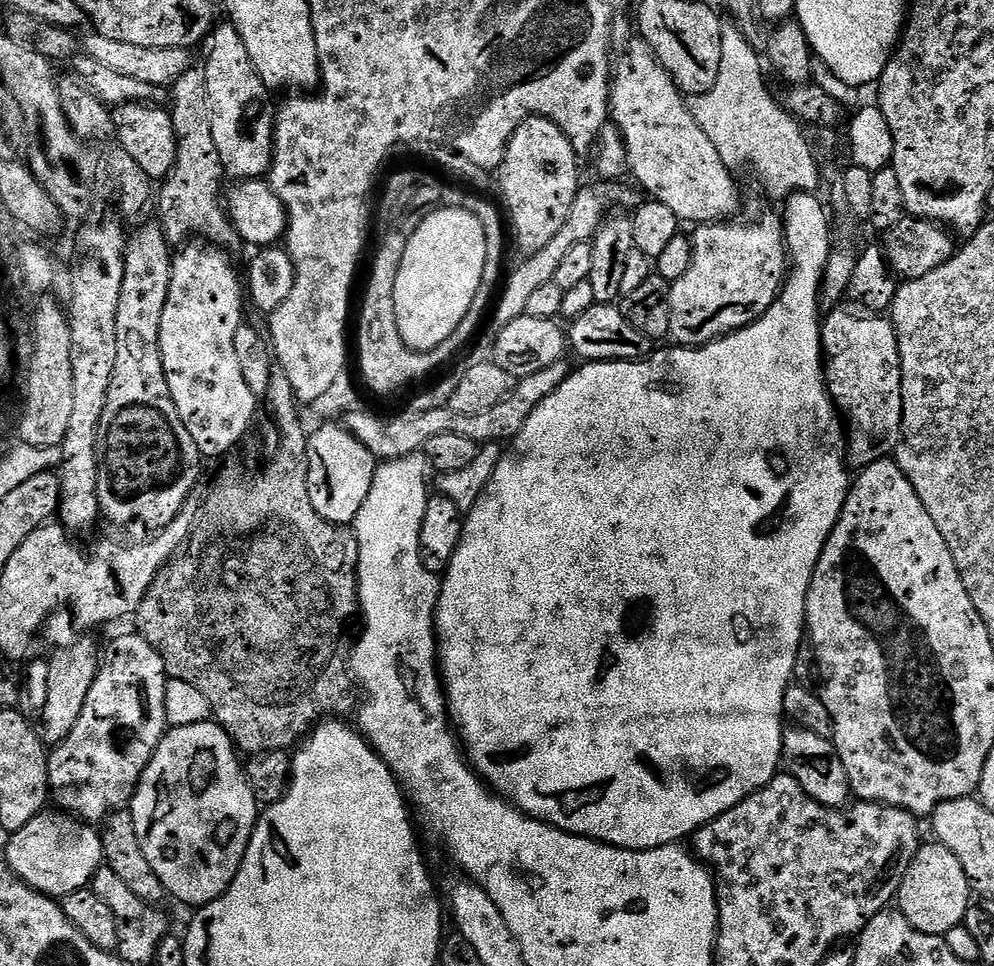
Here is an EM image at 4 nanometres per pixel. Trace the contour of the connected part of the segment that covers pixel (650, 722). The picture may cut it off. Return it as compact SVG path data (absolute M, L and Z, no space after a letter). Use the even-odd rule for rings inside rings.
M795 192L795 193L793 193L793 195L792 195L792 196L789 196L789 197L788 197L788 199L787 199L787 200L785 200L785 201L783 201L783 204L782 204L782 208L784 208L784 212L783 212L783 211L782 211L782 219L783 219L783 221L784 221L784 238L785 238L785 241L786 241L786 248L787 248L787 251L788 251L788 252L789 252L789 253L790 253L790 264L791 264L791 268L790 268L790 271L789 271L789 272L788 272L788 273L787 273L787 276L786 276L786 279L785 279L785 281L784 281L784 283L783 283L783 285L782 285L782 287L781 287L781 290L780 290L780 295L779 295L779 296L777 296L777 297L776 297L776 300L775 300L775 302L774 302L774 303L772 303L772 305L771 305L771 306L770 306L770 310L766 310L766 314L762 314L762 315L761 315L761 316L760 316L760 317L759 317L759 318L758 318L758 319L757 319L757 320L755 320L755 322L753 322L753 324L748 324L748 325L746 325L746 326L745 326L745 327L744 327L744 328L740 328L740 329L739 329L739 330L737 330L737 331L736 331L736 332L729 332L729 333L728 333L728 335L726 335L726 336L722 336L722 337L720 337L720 339L718 339L718 340L712 340L712 341L711 341L711 342L709 342L709 343L708 343L708 344L701 344L701 345L699 345L699 346L671 346L671 347L672 347L672 348L664 348L664 349L662 349L662 350L661 350L661 352L660 352L660 349L659 349L659 350L656 350L656 351L653 351L653 353L652 353L652 355L651 355L651 356L649 356L649 357L648 357L648 359L646 359L646 360L602 360L602 361L599 361L599 362L588 362L588 363L585 363L585 364L584 364L584 365L583 365L583 366L580 366L580 367L584 367L584 368L580 368L580 369L578 369L578 370L577 370L577 372L576 372L576 369L575 369L575 371L573 371L573 372L572 372L572 373L571 373L571 374L569 374L569 376L567 376L567 378L566 378L566 379L565 379L565 380L564 380L564 381L563 381L563 382L562 382L562 386L558 386L558 390L554 390L554 394L550 394L550 398L546 398L546 402L542 402L542 403L541 403L541 404L539 404L539 406L538 406L538 407L537 407L537 408L535 408L535 409L534 409L534 410L533 410L533 411L532 411L532 413L531 413L531 414L530 414L530 418L529 418L529 419L528 419L528 421L527 421L527 422L526 422L526 426L522 426L522 430L521 430L521 431L520 431L520 432L519 432L519 434L518 434L518 435L516 435L516 439L515 439L515 440L513 440L513 441L511 441L511 444L510 444L510 448L512 448L512 452L508 452L508 451L505 451L505 452L504 452L504 453L503 453L503 455L501 455L501 457L500 457L500 461L499 461L499 462L498 462L498 466L497 466L497 467L496 467L496 469L495 469L495 470L494 470L494 474L493 474L493 475L492 475L492 477L491 477L491 478L490 478L490 482L489 482L489 483L488 483L488 485L487 485L487 486L486 486L486 490L485 490L485 491L484 491L484 493L482 493L482 495L481 495L481 496L480 496L480 497L479 497L479 498L478 498L478 502L474 502L474 506L473 506L473 507L472 507L472 508L471 508L471 509L470 509L470 511L468 511L468 512L467 512L467 513L466 513L466 515L465 515L465 518L464 518L464 529L463 529L463 530L462 530L462 542L458 542L458 550L454 550L454 558L453 558L453 559L452 559L452 561L451 561L451 562L450 562L450 566L449 566L449 567L448 567L448 569L446 569L446 571L444 571L444 573L442 573L442 583L441 583L441 585L440 585L440 597L439 597L439 598L438 598L438 606L437 606L437 607L436 607L436 639L437 639L437 641L438 641L438 668L439 668L439 671L440 671L440 672L441 672L441 673L442 673L442 691L443 691L443 693L444 693L444 695L445 695L445 697L446 697L446 712L449 712L449 714L450 714L450 715L452 715L452 720L453 720L453 722L454 722L454 723L456 723L456 728L457 728L457 729L456 729L456 728L455 728L455 731L456 731L456 732L457 732L457 733L458 733L458 739L459 739L459 741L460 741L460 743L461 743L461 745L462 745L462 751L463 751L463 753L464 753L464 755L465 755L465 757L466 757L466 759L467 759L467 761L468 761L468 763L469 763L469 765L470 765L470 767L471 767L471 768L472 768L472 769L474 769L474 771L475 771L475 772L476 772L476 775L477 775L477 776L479 776L479 777L480 777L480 779L481 779L481 780L483 780L483 781L484 781L484 783L485 783L485 784L487 784L487 785L488 785L488 787L489 787L489 789L491 789L491 791L492 791L492 792L493 792L493 793L495 793L495 795L497 795L497 796L499 796L499 797L501 797L501 798L507 798L507 799L508 799L508 800L509 800L509 801L511 801L511 803L513 803L513 804L515 804L515 805L516 805L516 807L517 807L517 808L519 808L519 809L520 809L520 811L521 811L521 812L524 812L524 813L525 813L525 814L527 814L527 816L531 816L531 817L532 817L532 819L533 819L533 820L541 820L541 822L543 822L543 823L544 823L544 824L552 824L552 825L554 825L554 827L556 827L556 828L561 828L561 829L562 829L562 830L563 830L563 831L564 831L564 832L568 832L568 833L570 833L570 834L571 834L571 836L585 836L585 837L586 837L586 838L587 838L587 839L588 839L588 840L599 840L599 841L600 841L600 843L602 843L602 844L612 844L612 845L614 845L614 847L615 847L615 848L629 848L629 849L630 849L630 850L634 850L634 851L635 851L635 852L637 852L637 851L638 851L638 850L650 850L650 849L651 849L651 848L661 848L661 847L662 847L662 846L666 846L666 845L667 845L667 844L675 844L675 843L677 843L677 842L680 842L680 841L683 841L683 839L682 839L682 838L683 838L683 836L685 836L685 838L688 838L688 837L691 837L691 836L692 836L692 835L693 835L693 834L695 834L695 833L696 833L696 831L697 831L697 830L698 830L698 829L699 829L699 828L704 828L704 827L705 827L705 826L707 826L707 825L708 825L708 824L709 824L709 822L710 822L710 821L711 821L711 820L713 820L713 819L714 819L714 818L718 818L718 817L719 817L719 816L721 816L721 815L722 815L722 814L726 814L726 810L730 810L730 809L731 809L731 808L733 808L733 807L734 807L734 806L738 806L738 802L742 802L742 801L743 801L743 800L744 800L744 799L745 799L745 798L747 798L747 797L748 797L748 796L749 796L749 795L750 795L750 794L754 794L754 793L755 793L755 792L757 792L757 791L758 791L758 789L760 789L760 788L761 788L761 787L762 787L762 786L766 786L766 785L767 785L767 784L769 784L769 782L771 782L771 781L772 781L772 780L773 780L773 778L775 778L775 776L776 776L776 775L778 775L778 769L779 769L779 768L780 768L780 767L781 767L781 764L782 764L782 749L783 749L783 747L784 747L784 733L785 733L785 731L786 731L786 728L785 728L785 725L783 725L783 726L782 726L782 725L780 725L780 718L781 718L781 719L782 719L782 717L783 717L783 716L784 716L784 715L785 715L785 713L784 713L784 706L783 706L783 696L784 696L784 692L785 692L785 691L786 691L786 689L787 689L787 688L788 688L788 686L789 686L789 684L791 684L791 683L793 683L793 680L794 680L794 676L792 676L792 671L794 671L794 670L795 670L795 668L796 668L796 659L798 659L798 658L799 658L799 656L800 656L800 643L802 643L802 642L803 642L803 643L805 643L805 640L806 640L806 625L805 625L805 622L804 622L804 607L805 607L805 606L806 606L806 598L807 598L807 597L808 597L808 591L809 591L809 590L810 590L810 582L811 582L811 581L812 581L812 575L813 575L813 574L814 574L814 570L815 570L815 569L816 569L816 567L817 567L817 566L818 566L818 558L822 558L822 550L823 550L823 549L824 549L824 547L825 547L825 546L826 546L826 542L827 542L827 541L828 541L828 539L829 539L829 538L830 538L830 534L831 534L831 533L832 533L832 531L833 531L833 530L834 530L834 526L835 526L835 525L836 525L836 523L837 523L837 522L838 522L838 518L839 518L839 517L840 517L840 515L841 515L841 514L842 514L842 506L843 506L843 505L844 505L844 503L845 503L845 502L846 502L846 498L847 498L847 497L848 497L848 490L849 490L849 487L850 487L850 476L849 476L849 480L848 480L848 472L849 472L849 473L850 473L850 465L849 465L849 462L848 462L848 441L847 441L847 439L846 439L846 428L845 428L845 425L844 425L844 424L843 424L843 423L842 423L842 417L841 417L841 415L840 415L840 413L839 413L839 412L837 412L837 411L836 411L836 406L835 406L835 404L833 404L833 402L832 402L832 396L831 396L831 395L830 395L830 394L829 394L829 392L828 392L828 383L827 383L827 382L826 382L826 381L824 381L824 358L823 358L823 355L822 355L822 353L821 353L821 351L820 351L820 326L821 326L821 323L822 323L822 301L821 301L821 299L820 299L820 288L821 288L821 286L822 286L822 285L823 285L823 284L824 284L824 271L825 271L825 270L826 270L826 266L827 266L827 265L828 265L828 259L829 259L829 258L830 258L830 254L831 254L831 253L832 253L832 249L833 249L833 247L834 247L834 228L833 228L833 230L832 230L832 228L831 228L831 226L830 226L830 225L828 225L828 212L829 212L829 209L828 209L828 208L827 208L827 207L826 207L826 204L825 204L825 208L826 208L826 209L824 209L824 204L823 204L823 202L822 202L822 201L820 201L820 200L819 200L819 198L818 198L818 196L819 196L819 195L816 195L816 194L813 194L813 193L811 193L811 192Z

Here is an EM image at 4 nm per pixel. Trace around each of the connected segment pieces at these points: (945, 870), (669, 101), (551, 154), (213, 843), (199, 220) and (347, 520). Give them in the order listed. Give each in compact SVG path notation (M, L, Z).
M925 843L916 851L912 865L900 883L898 910L904 915L906 922L914 926L914 930L943 937L950 930L963 925L964 915L973 903L974 893L966 878L966 870L962 870L962 862L954 858L954 854L945 844L931 843Z
M642 38L635 39L636 40L629 42L628 53L626 53L621 60L618 60L618 63L615 65L611 82L612 98L610 102L610 120L613 125L616 125L616 127L620 129L623 145L628 156L628 166L631 178L633 177L637 180L635 183L639 185L641 189L644 187L645 190L649 192L647 195L651 197L651 199L662 202L662 206L670 206L670 210L674 210L674 214L682 222L688 223L689 220L689 222L692 223L692 226L699 226L701 224L715 224L717 222L731 221L733 217L735 217L732 215L740 208L740 188L736 185L736 176L734 175L734 172L723 164L722 158L719 157L714 142L710 142L710 138L703 132L702 126L695 120L691 107L686 103L685 93L680 91L679 86L672 80L671 74L660 65L659 60L657 60L655 54L652 53L651 46Z
M532 116L526 122L522 122L518 130L514 130L503 163L498 169L498 175L500 175L500 192L504 195L503 207L510 221L510 232L511 235L512 232L516 235L516 244L524 251L524 254L542 250L542 246L549 244L554 234L558 234L558 230L566 226L570 206L574 206L574 198L582 187L579 163L581 164L581 161L576 155L570 138L554 122L550 122L548 117Z
M215 722L191 724L190 726L182 726L181 728L169 727L162 738L162 742L158 746L158 750L154 750L154 754L142 774L140 785L136 788L136 793L130 801L134 830L138 834L138 842L142 842L142 854L146 854L146 862L150 862L150 867L154 869L154 874L158 874L158 878L162 878L164 891L171 899L173 896L174 899L181 900L184 904L196 904L195 906L203 906L214 902L227 890L230 882L234 882L234 878L242 866L242 858L246 854L246 846L250 842L252 831L256 829L258 805L256 796L252 793L252 787L248 785L248 774L245 765L242 763L242 760L240 764L239 758L241 759L238 755L236 745L225 734L223 728Z
M189 67L176 79L170 88L170 104L171 100L170 111L174 134L178 137L178 154L172 175L158 188L158 223L173 246L183 245L191 232L197 232L201 241L214 244L217 248L233 250L241 247L240 235L236 233L222 199L222 188L220 192L220 179L225 179L226 173L218 154L218 145L214 142L212 107L203 67Z
M324 424L310 436L308 450L308 493L310 502L322 518L331 524L351 525L355 521L358 510L362 510L362 502L366 502L366 494L370 494L370 482L374 482L374 474L378 461L354 434L336 424Z

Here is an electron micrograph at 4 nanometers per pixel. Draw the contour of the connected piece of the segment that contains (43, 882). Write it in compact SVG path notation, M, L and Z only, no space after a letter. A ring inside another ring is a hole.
M45 810L38 814L38 818L34 818L34 822L29 822L27 826L22 826L22 830L11 833L7 837L8 839L8 853L6 853L6 859L8 865L14 870L14 874L18 874L18 878L22 882L26 882L34 890L38 890L43 896L50 896L53 898L63 898L66 894L74 894L79 888L87 888L91 885L94 874L104 864L104 851L102 850L102 842L100 841L100 832L97 831L91 823L85 822L63 810Z

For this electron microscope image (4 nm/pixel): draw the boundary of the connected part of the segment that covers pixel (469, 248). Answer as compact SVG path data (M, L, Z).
M445 206L427 213L418 226L418 230L414 230L414 234L406 246L406 254L402 254L402 266L398 266L398 278L394 281L394 314L398 318L398 334L402 334L402 342L406 342L406 346L410 346L419 352L429 352L438 346L442 346L442 342L446 342L446 338L450 338L450 334L454 334L454 330L458 330L462 318L466 318L466 314L478 294L478 286L482 286L485 270L486 230L482 230L482 222L478 222L475 214L459 206L453 206L453 208Z

